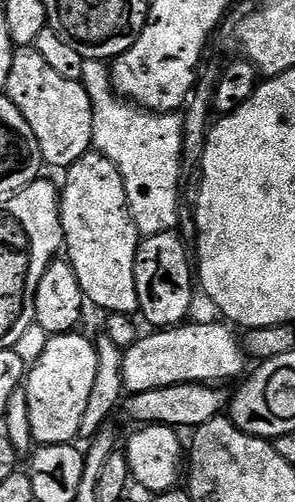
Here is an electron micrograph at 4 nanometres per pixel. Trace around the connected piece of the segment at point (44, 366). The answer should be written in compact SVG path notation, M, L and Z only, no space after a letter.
M82 332L56 333L48 336L45 355L30 366L25 378L25 388L29 399L29 427L33 427L33 442L40 445L66 445L79 437L81 415L89 407L89 394L93 392L93 379L97 379L97 351L92 338L82 337Z

